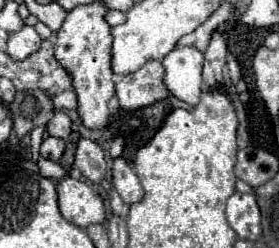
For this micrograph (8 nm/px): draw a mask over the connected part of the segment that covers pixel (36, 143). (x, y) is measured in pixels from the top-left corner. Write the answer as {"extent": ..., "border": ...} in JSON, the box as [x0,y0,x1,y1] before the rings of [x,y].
{"extent":[30,126,45,163],"border":[[[42,126],[36,127],[30,132],[30,149],[32,153],[32,161],[36,163],[40,158],[39,149],[43,141],[43,133],[45,128]]]}

